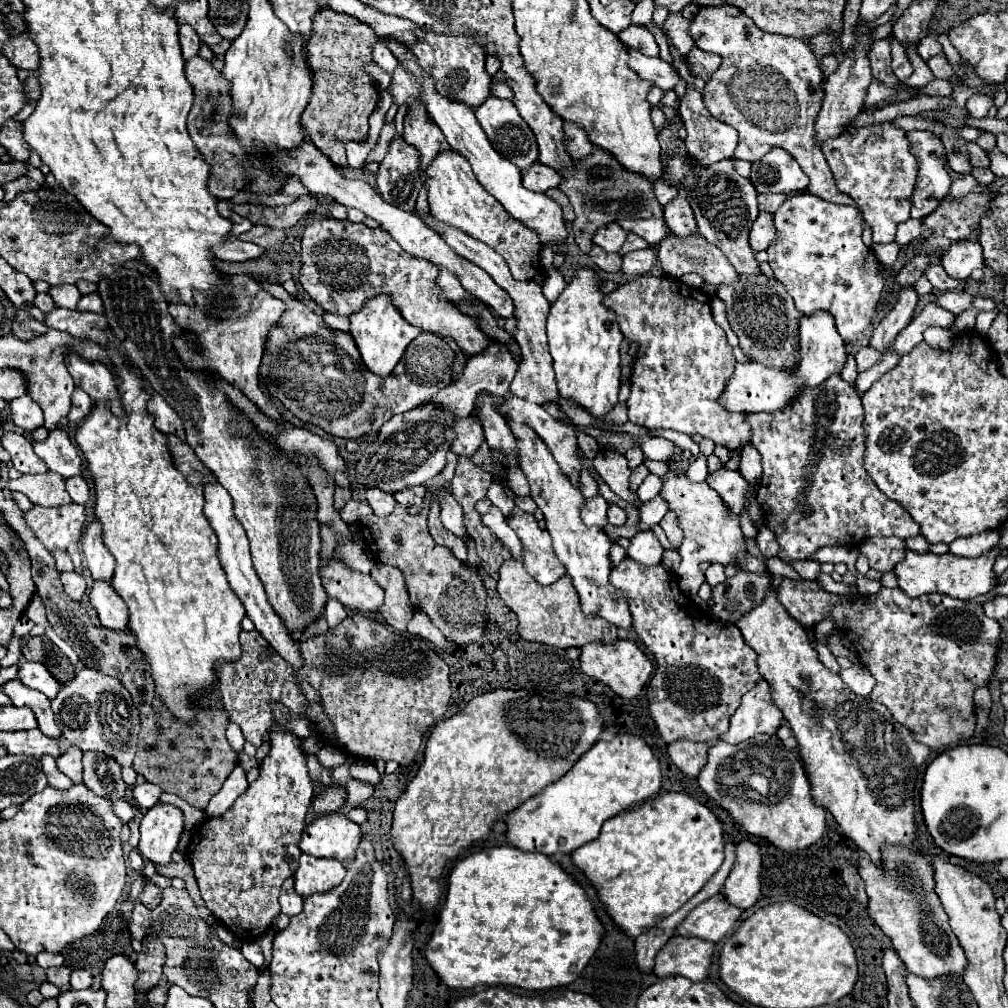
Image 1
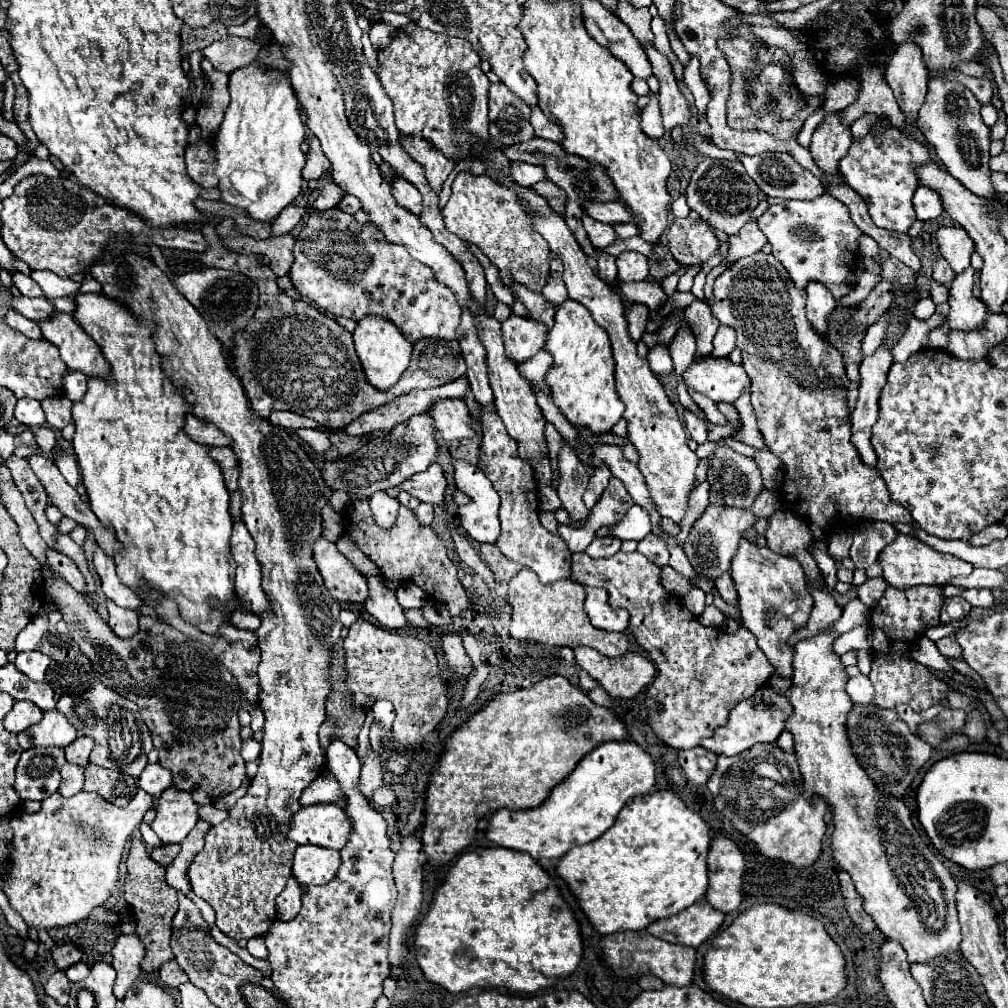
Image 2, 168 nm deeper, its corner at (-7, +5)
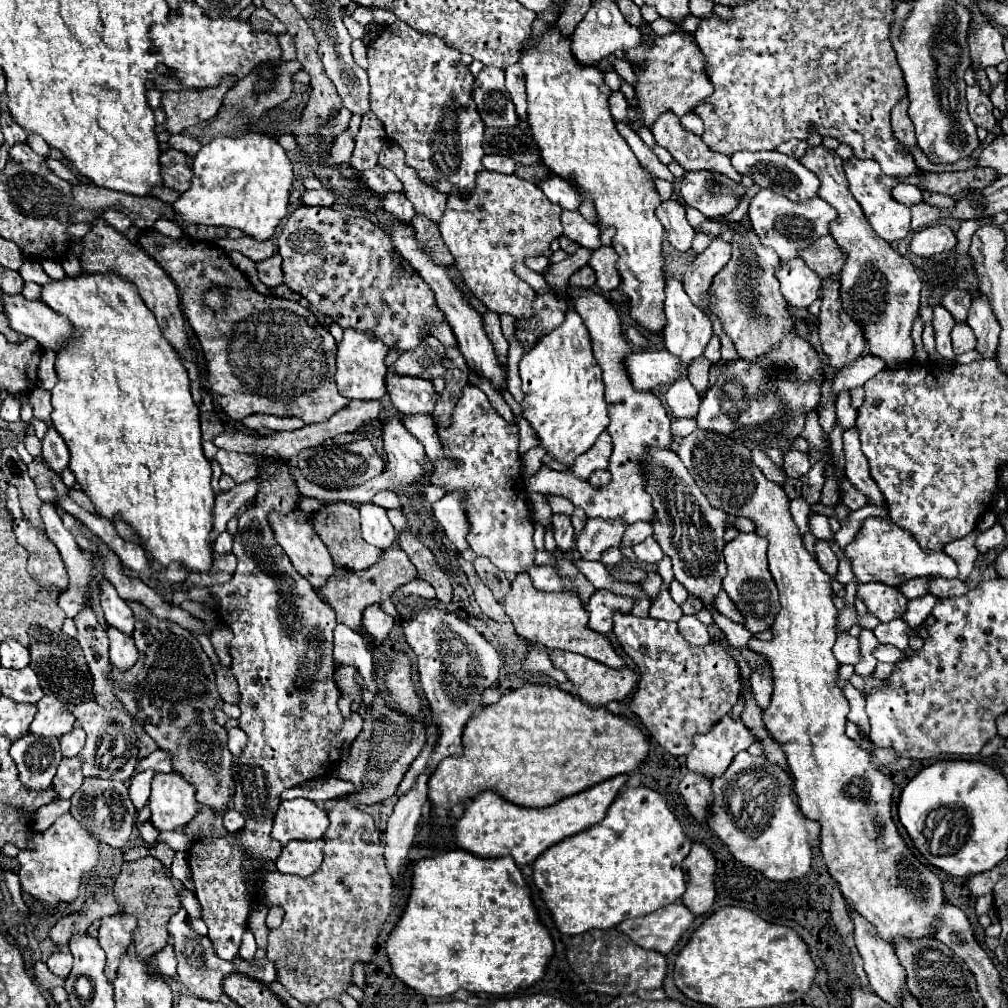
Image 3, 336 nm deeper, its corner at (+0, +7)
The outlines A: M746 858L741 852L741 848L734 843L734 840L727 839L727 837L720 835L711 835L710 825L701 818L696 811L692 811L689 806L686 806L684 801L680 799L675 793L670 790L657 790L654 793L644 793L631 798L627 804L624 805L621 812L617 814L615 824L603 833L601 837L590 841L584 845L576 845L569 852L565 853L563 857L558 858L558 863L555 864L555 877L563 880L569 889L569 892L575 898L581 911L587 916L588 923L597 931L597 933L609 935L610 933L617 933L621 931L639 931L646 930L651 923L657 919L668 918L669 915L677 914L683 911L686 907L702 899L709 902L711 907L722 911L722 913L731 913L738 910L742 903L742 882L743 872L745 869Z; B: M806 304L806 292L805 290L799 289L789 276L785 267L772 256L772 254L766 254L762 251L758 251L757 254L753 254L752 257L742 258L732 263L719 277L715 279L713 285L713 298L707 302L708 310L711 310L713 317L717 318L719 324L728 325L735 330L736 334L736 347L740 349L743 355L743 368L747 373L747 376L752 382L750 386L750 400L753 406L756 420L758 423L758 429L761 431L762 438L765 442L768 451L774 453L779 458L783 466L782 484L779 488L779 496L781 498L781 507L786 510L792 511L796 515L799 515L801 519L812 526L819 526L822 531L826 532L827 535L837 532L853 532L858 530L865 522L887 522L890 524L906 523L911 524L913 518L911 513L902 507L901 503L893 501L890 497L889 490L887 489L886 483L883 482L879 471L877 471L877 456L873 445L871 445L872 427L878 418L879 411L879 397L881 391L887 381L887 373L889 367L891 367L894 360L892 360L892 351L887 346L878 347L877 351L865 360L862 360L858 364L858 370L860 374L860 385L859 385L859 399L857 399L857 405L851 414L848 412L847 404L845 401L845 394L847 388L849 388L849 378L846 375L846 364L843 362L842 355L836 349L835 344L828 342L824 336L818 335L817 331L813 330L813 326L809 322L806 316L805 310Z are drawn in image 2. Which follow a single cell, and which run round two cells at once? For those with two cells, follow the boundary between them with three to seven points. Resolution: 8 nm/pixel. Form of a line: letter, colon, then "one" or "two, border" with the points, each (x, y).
A: two, border (712, 835), (706, 854), (708, 880), (703, 898)
B: two, border (850, 414), (850, 442), (856, 448), (857, 455), (869, 466), (875, 468)

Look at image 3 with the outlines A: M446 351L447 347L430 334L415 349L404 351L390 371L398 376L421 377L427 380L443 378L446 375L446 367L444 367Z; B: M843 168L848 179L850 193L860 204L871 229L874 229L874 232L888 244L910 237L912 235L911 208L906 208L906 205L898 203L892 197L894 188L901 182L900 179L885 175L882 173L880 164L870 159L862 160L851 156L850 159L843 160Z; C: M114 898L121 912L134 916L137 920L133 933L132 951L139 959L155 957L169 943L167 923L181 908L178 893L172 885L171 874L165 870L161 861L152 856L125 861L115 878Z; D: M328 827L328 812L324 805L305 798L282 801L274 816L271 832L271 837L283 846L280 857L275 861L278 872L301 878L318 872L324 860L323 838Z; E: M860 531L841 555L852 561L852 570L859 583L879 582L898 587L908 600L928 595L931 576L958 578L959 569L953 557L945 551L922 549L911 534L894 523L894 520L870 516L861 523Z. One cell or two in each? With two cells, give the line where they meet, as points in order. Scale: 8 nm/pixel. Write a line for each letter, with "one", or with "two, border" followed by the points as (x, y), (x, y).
A: one
B: one
C: one
D: two, border (322, 840), (294, 839), (283, 846)
E: two, border (929, 577), (927, 575), (916, 576), (897, 586)

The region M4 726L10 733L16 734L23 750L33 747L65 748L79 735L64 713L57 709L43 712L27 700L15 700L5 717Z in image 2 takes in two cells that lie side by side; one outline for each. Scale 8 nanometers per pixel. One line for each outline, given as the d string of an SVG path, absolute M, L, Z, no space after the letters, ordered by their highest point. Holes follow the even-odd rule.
M21 700L16 701L9 714L5 717L4 726L10 733L18 734L32 725L40 723L44 712L35 703Z
M50 709L50 711L44 711L40 723L16 734L16 737L19 745L26 750L33 747L65 748L75 741L78 735L78 730L64 713L57 709Z

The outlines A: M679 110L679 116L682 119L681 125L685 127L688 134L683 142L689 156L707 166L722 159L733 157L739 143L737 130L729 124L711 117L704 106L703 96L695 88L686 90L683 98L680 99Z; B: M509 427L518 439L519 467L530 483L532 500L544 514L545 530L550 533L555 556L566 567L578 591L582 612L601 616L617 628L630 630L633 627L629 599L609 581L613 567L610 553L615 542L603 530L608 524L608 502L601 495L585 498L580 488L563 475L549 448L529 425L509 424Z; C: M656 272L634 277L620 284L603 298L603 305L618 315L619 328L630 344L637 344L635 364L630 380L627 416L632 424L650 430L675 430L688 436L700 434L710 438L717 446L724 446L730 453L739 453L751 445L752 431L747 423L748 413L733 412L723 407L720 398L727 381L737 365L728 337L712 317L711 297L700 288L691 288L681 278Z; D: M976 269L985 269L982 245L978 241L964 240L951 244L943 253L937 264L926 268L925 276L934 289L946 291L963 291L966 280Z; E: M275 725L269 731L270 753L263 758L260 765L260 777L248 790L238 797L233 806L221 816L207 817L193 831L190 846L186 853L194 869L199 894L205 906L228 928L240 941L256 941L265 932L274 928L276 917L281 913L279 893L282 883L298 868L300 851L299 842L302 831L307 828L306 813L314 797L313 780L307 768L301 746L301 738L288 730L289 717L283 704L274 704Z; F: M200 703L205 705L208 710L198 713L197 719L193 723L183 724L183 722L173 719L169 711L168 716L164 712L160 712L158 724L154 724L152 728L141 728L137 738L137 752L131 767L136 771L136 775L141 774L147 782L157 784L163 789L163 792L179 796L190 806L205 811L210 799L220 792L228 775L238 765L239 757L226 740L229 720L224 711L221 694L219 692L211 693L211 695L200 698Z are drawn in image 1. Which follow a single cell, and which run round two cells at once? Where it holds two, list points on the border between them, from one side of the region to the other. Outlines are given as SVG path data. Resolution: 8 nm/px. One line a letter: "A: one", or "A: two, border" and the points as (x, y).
A: one
B: two, border (587, 499), (581, 509), (581, 519), (588, 525), (602, 528)
C: one
D: two, border (940, 262), (940, 265), (949, 275), (965, 280)
E: one
F: one

